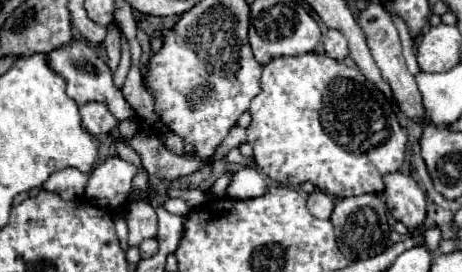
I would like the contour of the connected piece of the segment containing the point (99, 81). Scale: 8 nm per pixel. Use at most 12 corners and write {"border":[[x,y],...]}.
{"border":[[85,42],[47,54],[81,106],[97,100],[117,122],[137,112]]}

